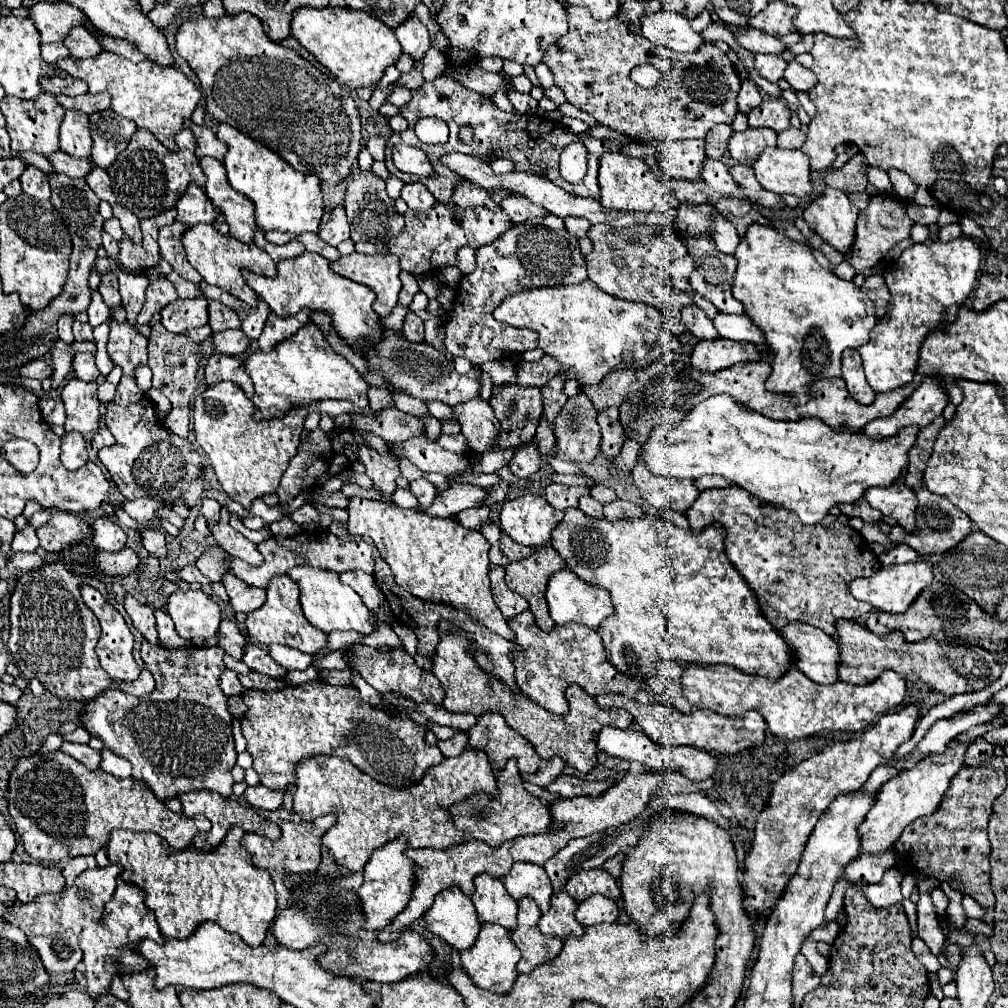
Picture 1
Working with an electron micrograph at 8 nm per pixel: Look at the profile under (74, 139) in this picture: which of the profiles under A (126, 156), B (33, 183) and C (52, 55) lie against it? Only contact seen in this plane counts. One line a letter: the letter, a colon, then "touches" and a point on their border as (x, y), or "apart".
A: apart
B: apart
C: apart

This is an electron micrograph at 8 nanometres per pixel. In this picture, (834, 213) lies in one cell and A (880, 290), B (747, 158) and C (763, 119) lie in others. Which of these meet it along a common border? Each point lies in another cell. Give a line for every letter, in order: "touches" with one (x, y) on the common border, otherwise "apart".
A: apart
B: apart
C: apart

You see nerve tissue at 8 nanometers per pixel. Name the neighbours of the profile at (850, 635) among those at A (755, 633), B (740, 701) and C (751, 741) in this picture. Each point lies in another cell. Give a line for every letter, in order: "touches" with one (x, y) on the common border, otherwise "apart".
A: apart
B: touches (868, 682)
C: apart

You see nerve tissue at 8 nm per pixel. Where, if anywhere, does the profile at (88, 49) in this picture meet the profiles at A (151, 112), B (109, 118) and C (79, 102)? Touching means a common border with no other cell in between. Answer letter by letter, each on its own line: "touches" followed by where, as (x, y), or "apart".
A: touches (85, 58)
B: apart
C: apart

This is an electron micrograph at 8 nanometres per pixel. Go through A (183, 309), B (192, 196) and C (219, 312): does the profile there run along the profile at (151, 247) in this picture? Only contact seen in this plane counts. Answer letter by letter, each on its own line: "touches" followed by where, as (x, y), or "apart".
A: apart
B: touches (177, 212)
C: apart

